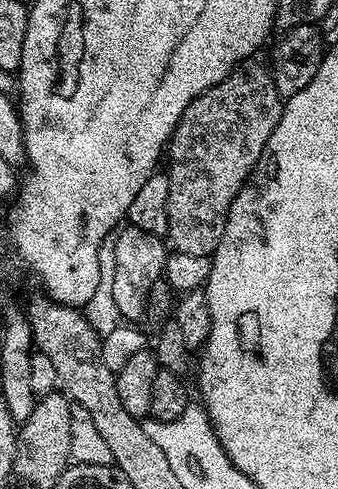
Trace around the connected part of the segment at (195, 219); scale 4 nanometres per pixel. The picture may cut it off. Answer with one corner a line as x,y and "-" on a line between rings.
253,58
242,60
231,70
231,74
227,74
227,78
223,78
223,82
211,86
203,95
193,99
183,118
179,118
167,145
167,240
183,254
212,257
213,251
219,246
219,238
223,238
223,226
231,210
231,202
235,202
241,187
248,184
253,169
257,167
257,159
267,146
267,138
271,138
281,117
283,97
277,93
272,71
264,63
256,64
255,61

